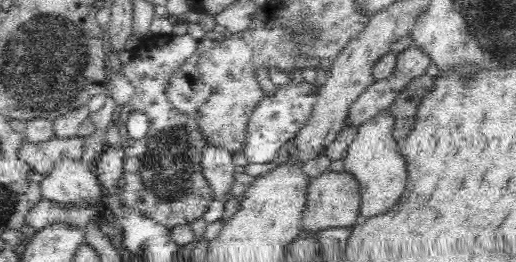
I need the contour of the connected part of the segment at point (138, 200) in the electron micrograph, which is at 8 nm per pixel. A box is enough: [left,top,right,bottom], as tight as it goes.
[110,34,213,229]

